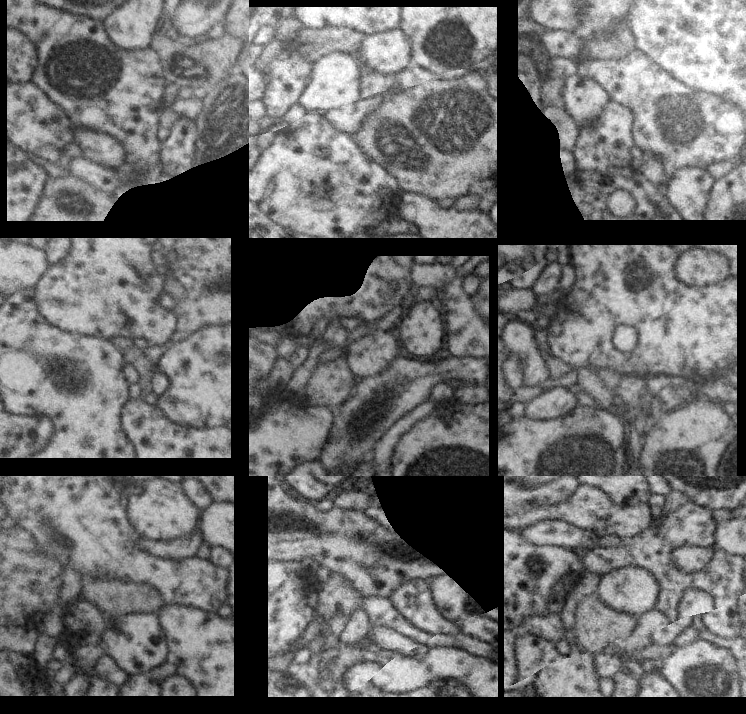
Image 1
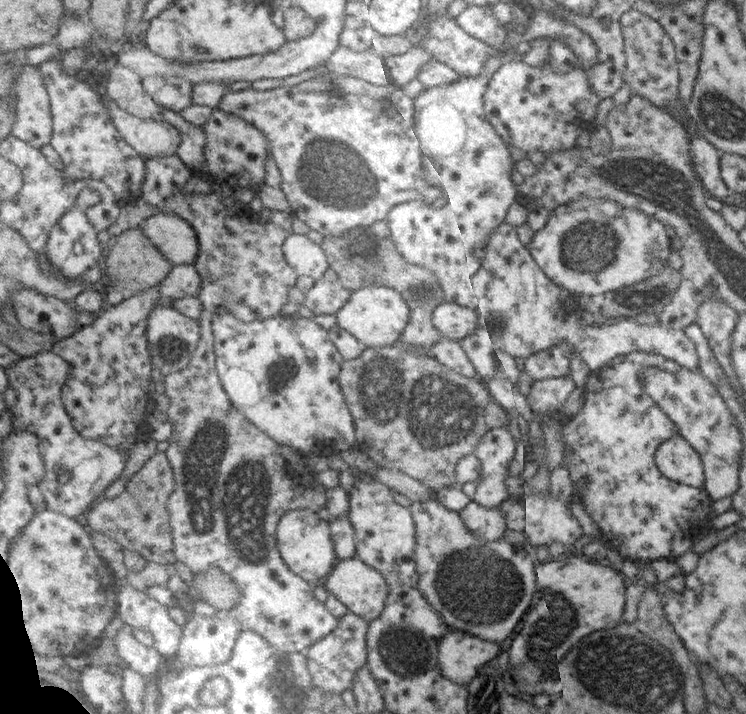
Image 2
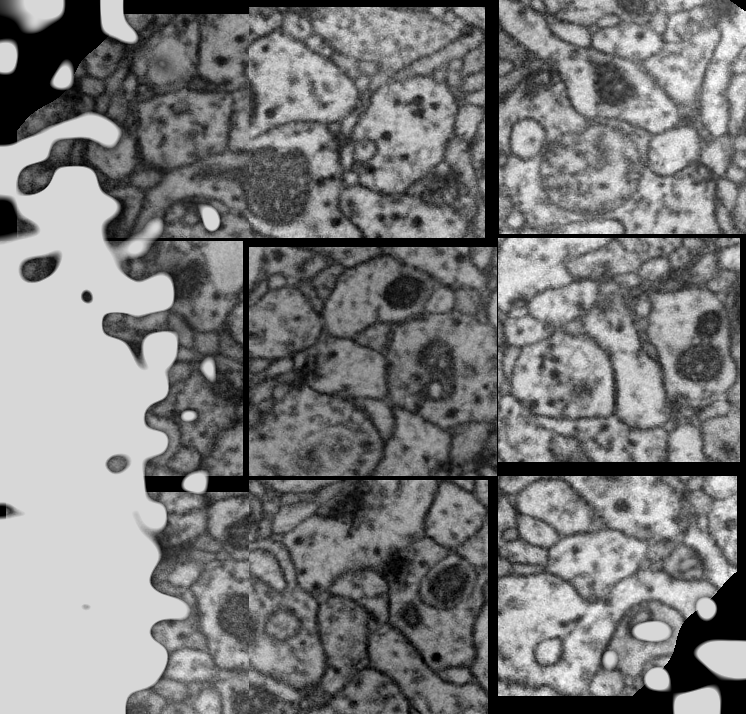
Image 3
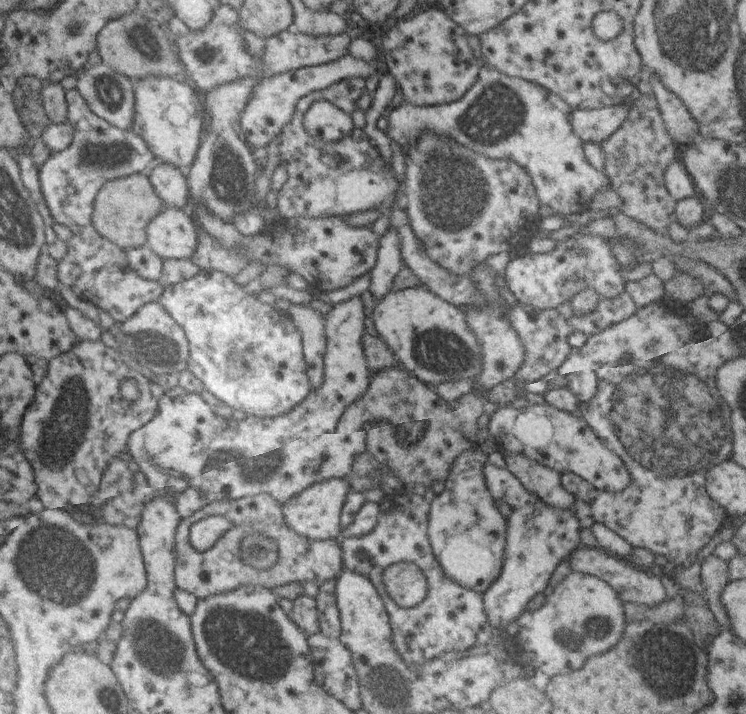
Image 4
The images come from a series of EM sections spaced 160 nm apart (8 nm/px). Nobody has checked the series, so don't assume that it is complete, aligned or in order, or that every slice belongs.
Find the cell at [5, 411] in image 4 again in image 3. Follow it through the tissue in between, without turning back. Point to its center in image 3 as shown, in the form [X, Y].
[189, 664]

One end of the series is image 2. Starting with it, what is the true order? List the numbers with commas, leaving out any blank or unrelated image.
2, 1, 3, 4

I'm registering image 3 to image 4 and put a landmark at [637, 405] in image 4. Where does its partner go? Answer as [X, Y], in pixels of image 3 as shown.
[558, 180]

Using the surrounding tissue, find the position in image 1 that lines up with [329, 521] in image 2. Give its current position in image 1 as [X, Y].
[170, 482]

